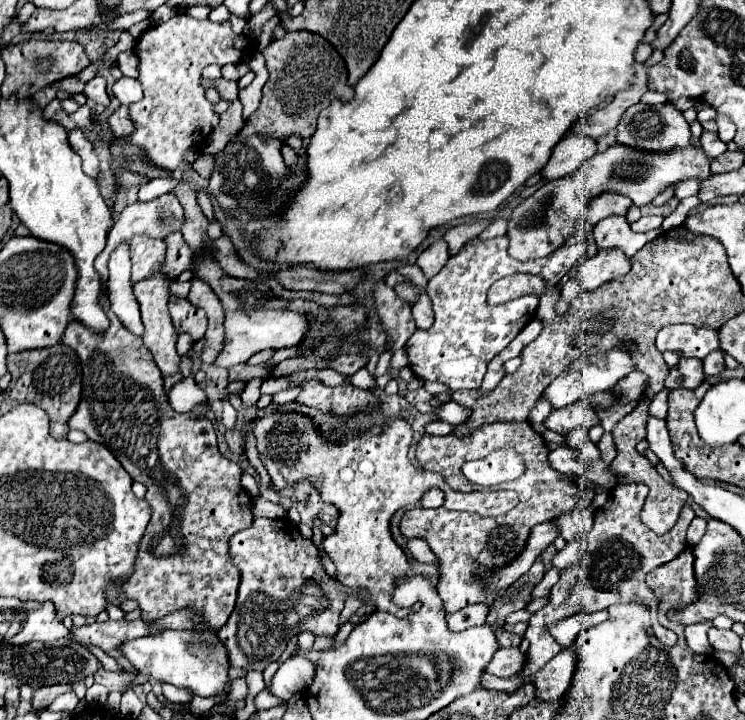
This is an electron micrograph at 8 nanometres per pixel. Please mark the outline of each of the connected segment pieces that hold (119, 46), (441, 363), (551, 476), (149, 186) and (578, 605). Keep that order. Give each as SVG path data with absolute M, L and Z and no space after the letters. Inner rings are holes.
M123 31L120 38L122 39L120 39L118 43L114 45L116 46L116 49L113 49L116 51L116 59L121 52L133 49L135 46L135 39L128 31Z
M578 228L578 232L570 236L570 240L566 240L566 244L562 244L562 248L554 250L550 256L542 260L528 260L528 262L518 262L508 256L508 236L498 236L490 240L472 238L464 244L464 248L454 258L448 260L448 264L438 272L438 276L428 280L426 288L420 288L410 280L396 284L394 290L398 298L408 302L410 306L420 300L422 292L426 292L432 300L434 314L436 314L434 324L428 330L416 328L416 332L408 338L404 346L408 354L410 370L422 380L446 384L452 392L464 388L480 388L490 360L516 338L516 334L534 316L538 306L536 296L524 296L506 302L502 306L490 308L486 304L488 288L502 276L510 276L518 272L540 274L546 282L554 286L560 282L564 274L568 274L568 270L578 260L584 258L584 254L586 254L586 238L582 228Z
M496 422L496 424L486 424L478 428L474 434L464 436L464 438L454 438L454 436L422 436L418 442L416 450L416 460L420 462L422 468L430 472L438 472L444 476L446 484L450 488L456 488L460 492L470 490L470 484L464 474L462 474L462 464L468 460L480 460L488 456L494 450L500 448L512 448L516 450L522 460L526 462L526 472L518 478L504 482L500 487L514 490L520 498L518 506L512 512L506 512L504 516L496 518L482 518L478 514L468 514L468 512L450 512L446 508L436 508L436 510L426 510L426 508L414 508L410 510L402 522L400 530L406 538L424 538L430 546L430 550L438 556L440 560L440 582L438 582L438 594L444 602L446 612L458 612L470 604L478 604L486 600L486 594L476 580L472 578L472 572L476 566L484 568L496 568L502 566L510 560L514 560L520 550L524 548L530 528L540 524L540 522L550 522L558 514L568 512L572 508L584 508L590 506L594 498L594 484L588 482L588 488L584 486L582 478L566 476L550 468L548 464L548 446L542 442L540 434L532 430L528 422ZM488 550L498 550L498 552L488 552Z
M178 167L170 176L170 178L154 178L146 184L140 186L140 192L138 192L138 200L152 200L164 192L168 192L170 188L174 188L174 184L178 184L182 181L182 171Z
M622 484L610 490L608 502L596 510L594 514L594 528L586 538L586 546L582 556L572 562L568 568L560 572L558 584L554 584L550 592L550 604L538 610L528 620L528 630L524 638L530 642L526 652L526 664L522 666L516 678L532 678L542 666L552 660L560 646L548 632L550 622L564 620L578 612L600 612L612 604L622 602L644 602L648 608L654 604L656 596L646 586L646 574L670 560L674 560L682 550L686 550L686 530L694 520L694 510L690 504L684 504L676 526L668 534L656 534L640 520L640 508L646 500L648 488L644 484Z

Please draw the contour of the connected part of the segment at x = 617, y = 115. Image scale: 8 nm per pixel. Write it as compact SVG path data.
M638 62L638 72L636 72L636 84L632 90L624 90L624 92L618 92L614 96L614 100L606 106L606 108L600 108L596 112L592 112L582 124L576 124L570 132L580 132L588 138L598 138L598 136L604 136L608 132L612 132L616 126L618 126L618 120L622 118L622 114L634 106L636 102L640 102L642 94L646 94L650 88L648 88L648 66L644 62Z

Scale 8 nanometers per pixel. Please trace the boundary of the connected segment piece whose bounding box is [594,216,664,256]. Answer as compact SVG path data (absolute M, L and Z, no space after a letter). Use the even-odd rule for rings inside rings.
M608 216L594 226L594 238L596 238L598 250L622 248L626 256L634 256L646 242L650 242L663 232L663 229L659 228L636 234L630 230L626 216Z

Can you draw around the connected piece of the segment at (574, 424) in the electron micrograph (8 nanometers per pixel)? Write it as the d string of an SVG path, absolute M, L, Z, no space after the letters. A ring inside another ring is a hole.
M582 400L566 406L566 408L560 408L560 410L552 410L548 420L544 422L550 430L558 432L558 434L566 434L566 432L572 432L574 428L592 428L596 426L600 420L596 416L596 412L584 404Z

